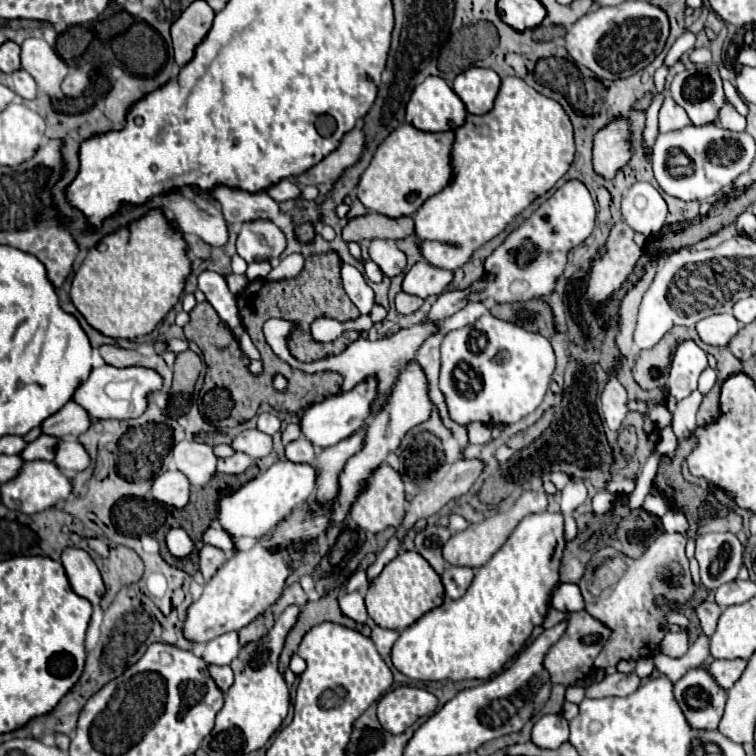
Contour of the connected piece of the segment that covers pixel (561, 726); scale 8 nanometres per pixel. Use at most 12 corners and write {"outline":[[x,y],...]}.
{"outline":[[543,715],[531,741],[557,749],[569,739],[563,715]]}

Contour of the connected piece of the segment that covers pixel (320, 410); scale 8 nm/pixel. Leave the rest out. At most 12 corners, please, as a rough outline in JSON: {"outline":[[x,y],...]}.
{"outline":[[377,377],[311,405],[301,431],[331,447],[367,425]]}

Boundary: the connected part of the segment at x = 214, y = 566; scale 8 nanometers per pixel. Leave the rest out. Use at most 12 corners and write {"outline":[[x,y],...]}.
{"outline":[[213,545],[199,551],[199,571],[205,581],[225,561],[225,553]]}

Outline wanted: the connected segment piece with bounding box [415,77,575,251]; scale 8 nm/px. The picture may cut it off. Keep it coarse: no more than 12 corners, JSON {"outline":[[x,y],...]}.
{"outline":[[507,77],[415,237],[475,247],[569,171],[563,107]]}

